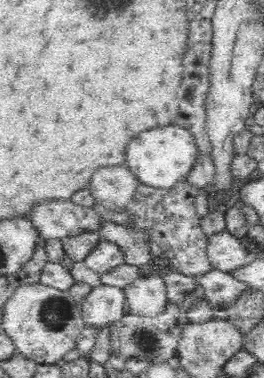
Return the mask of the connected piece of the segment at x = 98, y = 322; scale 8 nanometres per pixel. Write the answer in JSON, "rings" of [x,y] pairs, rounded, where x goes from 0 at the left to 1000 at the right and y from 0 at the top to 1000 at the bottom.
{"rings":[[[375,754],[307,799],[311,839],[330,860],[379,870],[458,847],[481,828],[481,791],[451,757]]]}

